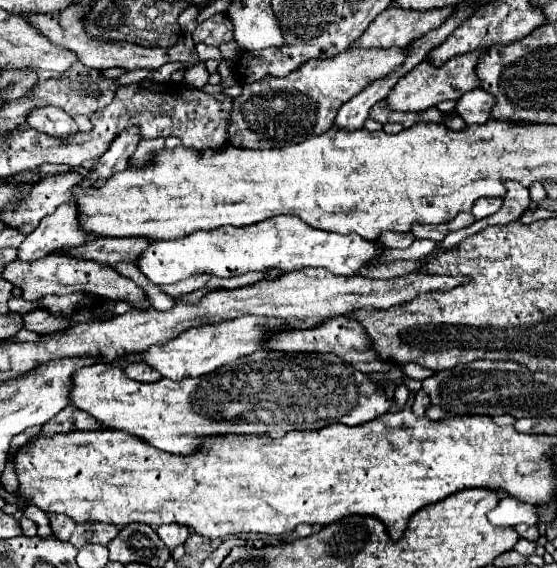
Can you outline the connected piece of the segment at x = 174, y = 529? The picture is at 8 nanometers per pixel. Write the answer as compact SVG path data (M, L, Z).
M162 525L162 527L156 529L156 533L166 543L166 547L172 551L174 547L178 547L178 545L182 545L186 541L188 527L184 527L184 525Z

